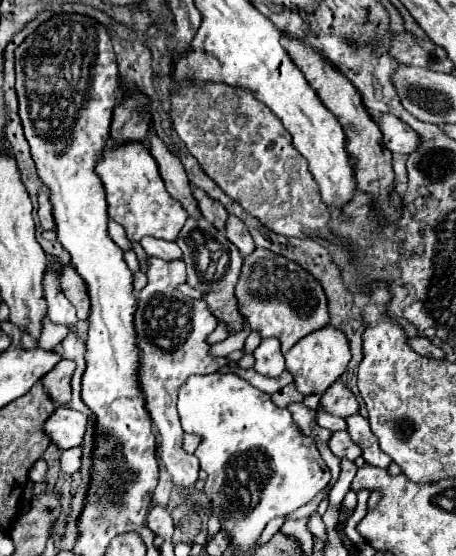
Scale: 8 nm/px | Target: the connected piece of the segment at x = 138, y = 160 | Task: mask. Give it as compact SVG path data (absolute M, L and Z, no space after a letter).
M109 142L103 148L103 156L95 172L99 174L107 192L109 218L113 218L125 228L129 240L139 242L143 236L177 240L177 234L183 228L189 214L165 190L159 166L155 158L151 158L149 146L145 142L123 142L123 144Z

